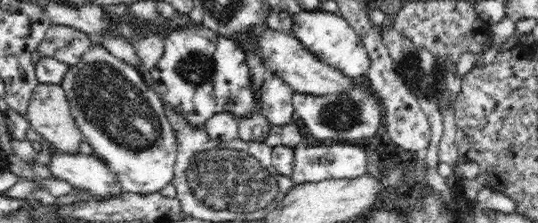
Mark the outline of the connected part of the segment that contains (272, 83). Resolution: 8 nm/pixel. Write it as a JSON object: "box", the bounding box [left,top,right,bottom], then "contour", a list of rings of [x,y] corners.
{"box":[259,72,295,125],"contour":[[[269,72],[259,91],[262,103],[262,114],[273,125],[292,123],[291,114],[294,111],[292,97],[295,91],[276,73]]]}

